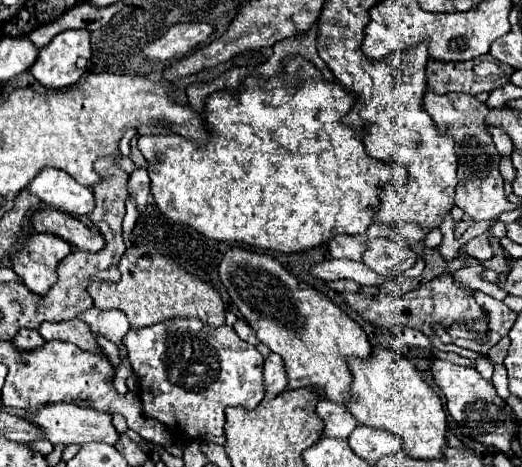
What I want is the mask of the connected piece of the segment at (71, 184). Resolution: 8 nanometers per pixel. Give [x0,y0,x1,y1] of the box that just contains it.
[26,167,94,217]

